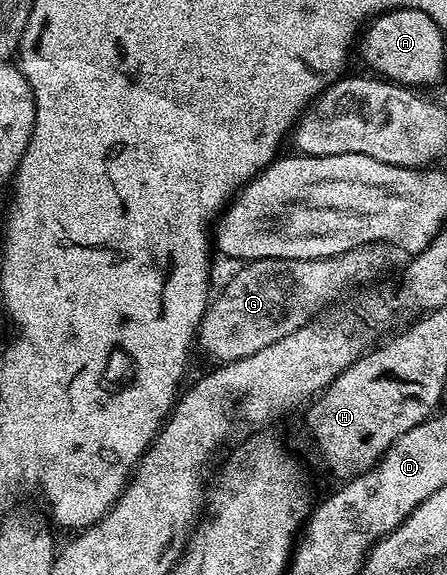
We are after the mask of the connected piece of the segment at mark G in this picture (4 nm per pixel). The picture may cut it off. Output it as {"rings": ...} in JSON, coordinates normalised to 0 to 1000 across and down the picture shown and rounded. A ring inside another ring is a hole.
{"rings":[[[823,426],[725,450],[564,450],[546,456],[537,463],[544,466],[501,496],[499,508],[465,525],[441,577],[443,609],[447,603],[468,623],[483,624],[483,633],[497,635],[557,621],[575,614],[575,607],[629,593],[629,586],[647,586],[647,579],[694,562],[723,541],[720,534],[763,518],[783,499],[803,499],[843,483],[866,464],[866,437],[857,426]]]}

